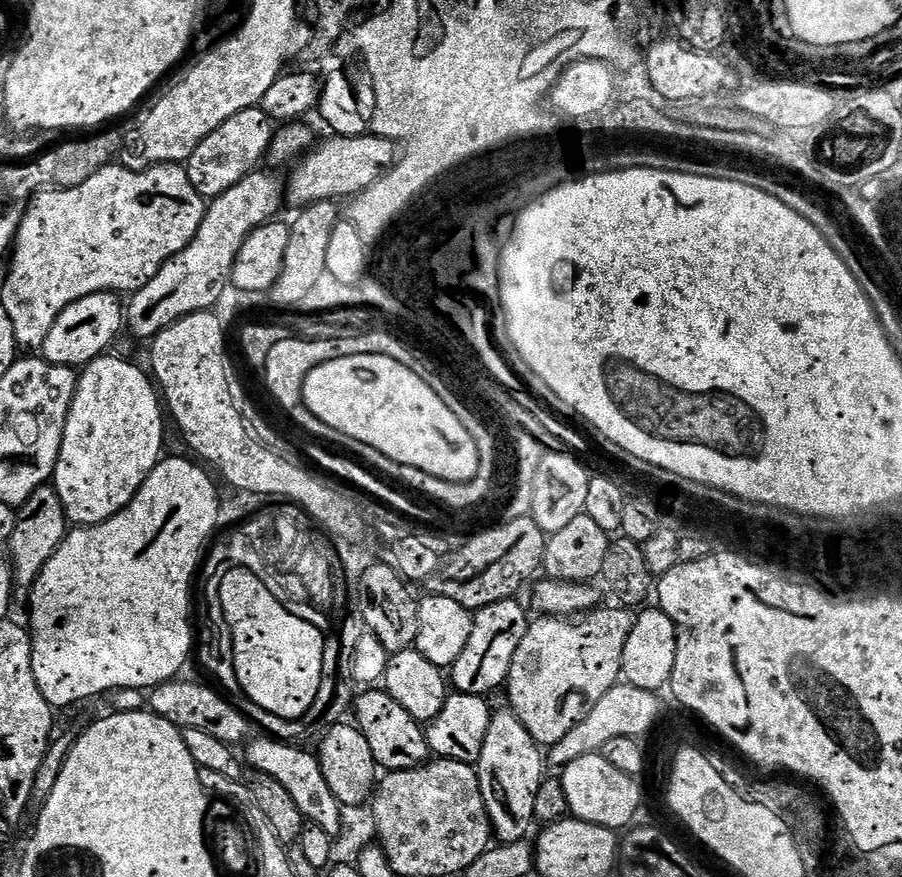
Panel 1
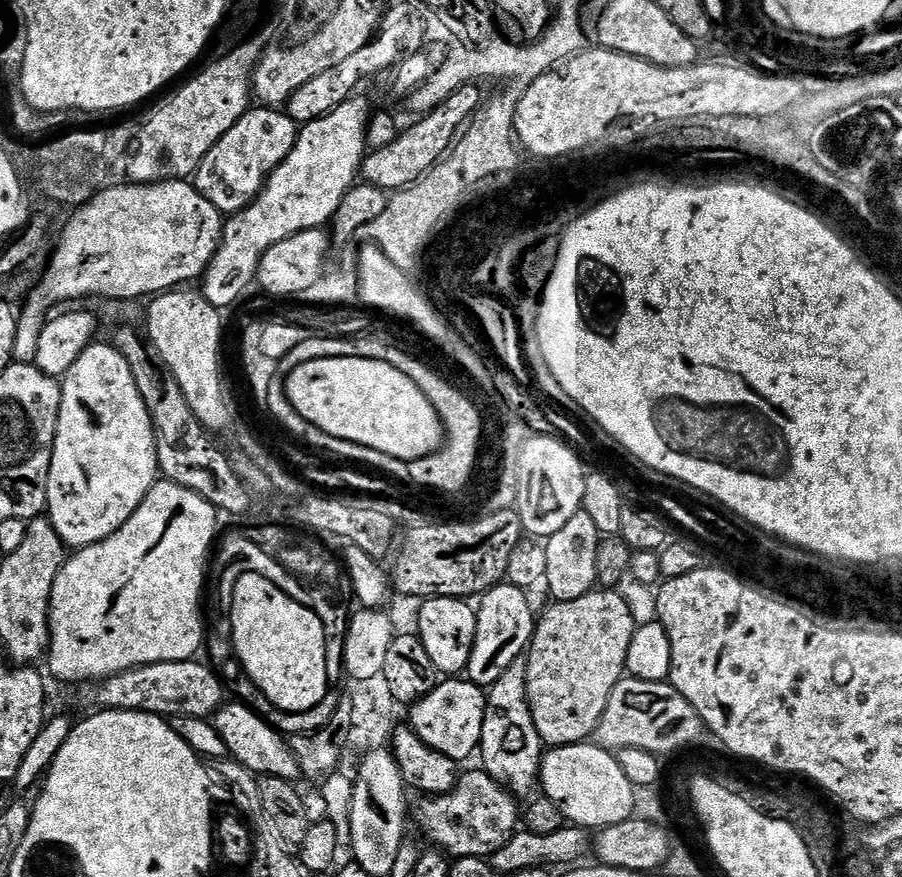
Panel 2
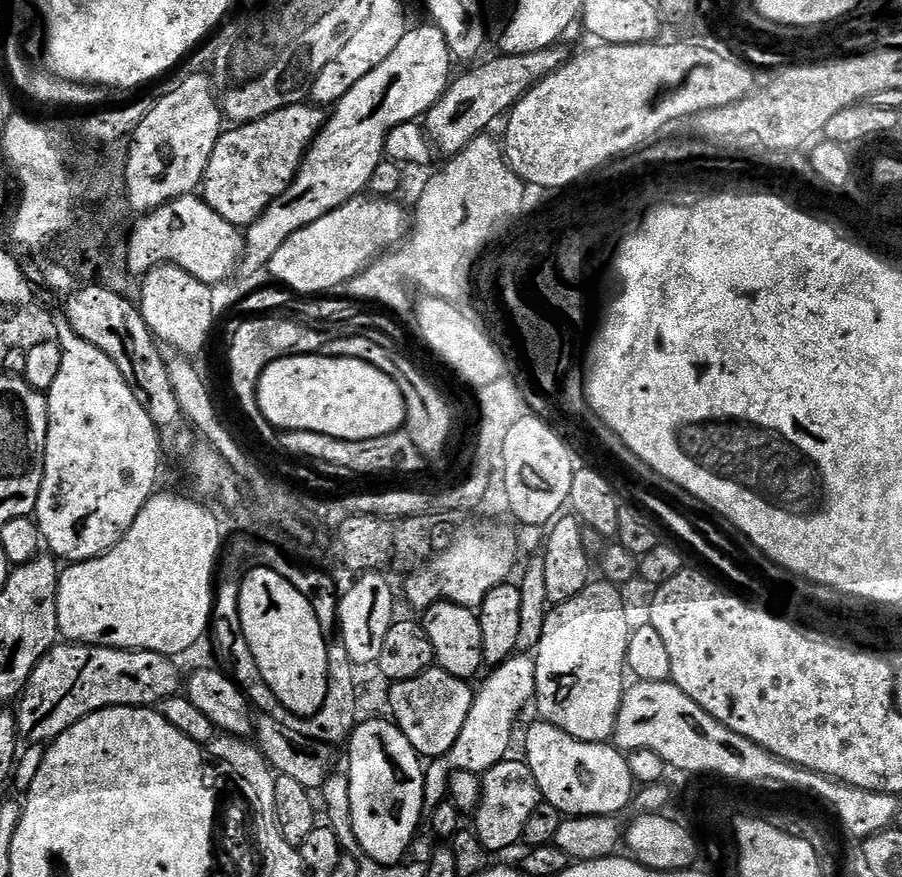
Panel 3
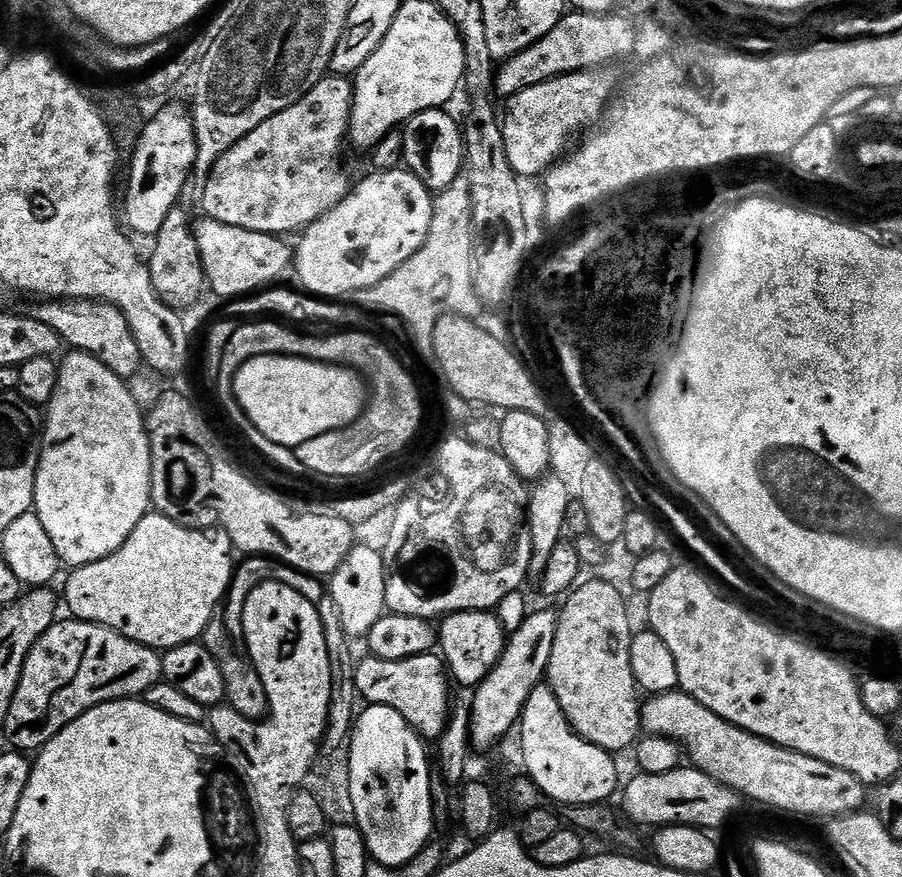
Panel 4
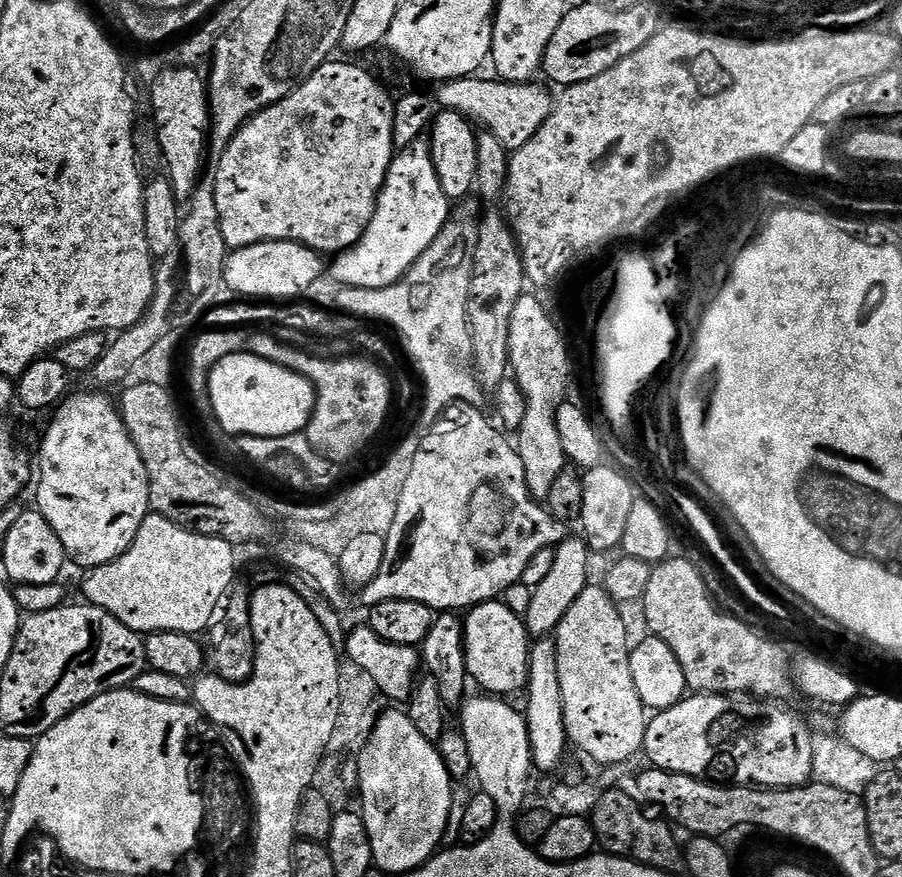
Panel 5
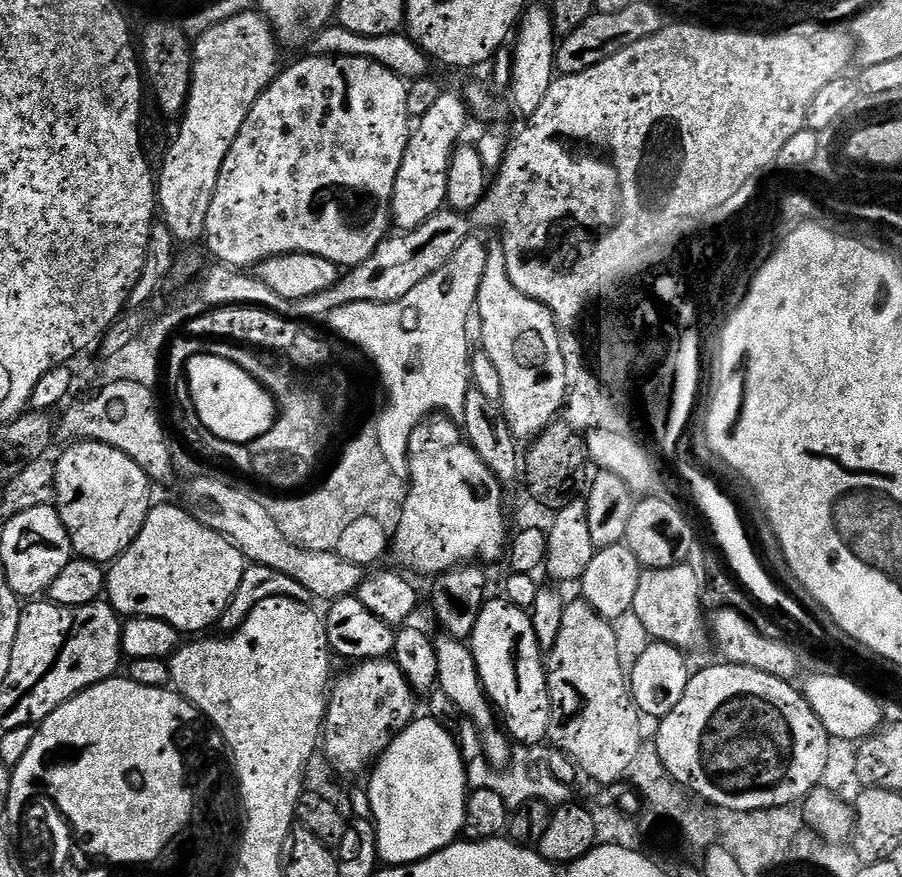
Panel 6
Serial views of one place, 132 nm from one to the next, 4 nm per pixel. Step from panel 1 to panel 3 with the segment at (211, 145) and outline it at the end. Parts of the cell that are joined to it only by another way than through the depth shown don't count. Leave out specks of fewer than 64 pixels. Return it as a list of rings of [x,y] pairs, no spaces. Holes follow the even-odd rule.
[[[305,102],[274,110],[274,114],[266,114],[249,124],[229,127],[220,133],[220,141],[214,146],[214,154],[210,154],[202,185],[202,198],[226,222],[237,226],[254,223],[290,187],[296,171],[304,161],[304,155],[311,148],[312,141],[320,135],[320,129],[325,123],[325,109]]]

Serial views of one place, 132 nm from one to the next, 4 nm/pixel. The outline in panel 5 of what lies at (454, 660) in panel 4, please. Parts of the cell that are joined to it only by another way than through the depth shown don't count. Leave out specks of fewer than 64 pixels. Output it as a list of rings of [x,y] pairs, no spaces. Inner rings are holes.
[[[499,599],[488,600],[478,604],[463,617],[464,653],[469,677],[481,684],[483,691],[495,694],[500,698],[511,697],[511,692],[523,693],[528,687],[528,654],[530,651],[530,635],[525,621],[514,610],[510,610]]]

